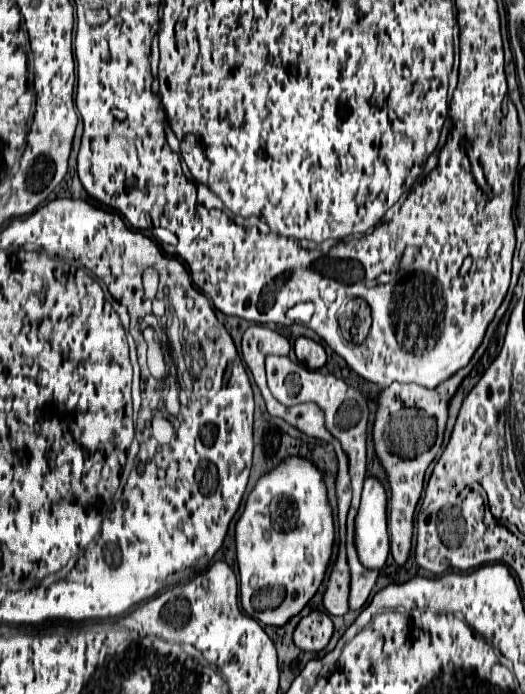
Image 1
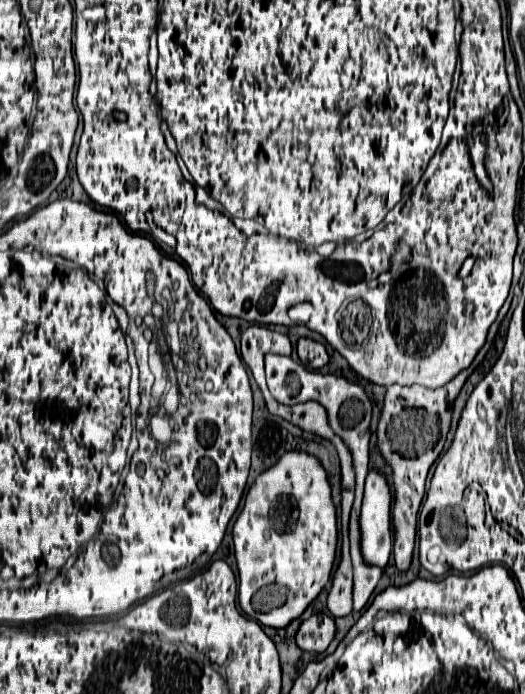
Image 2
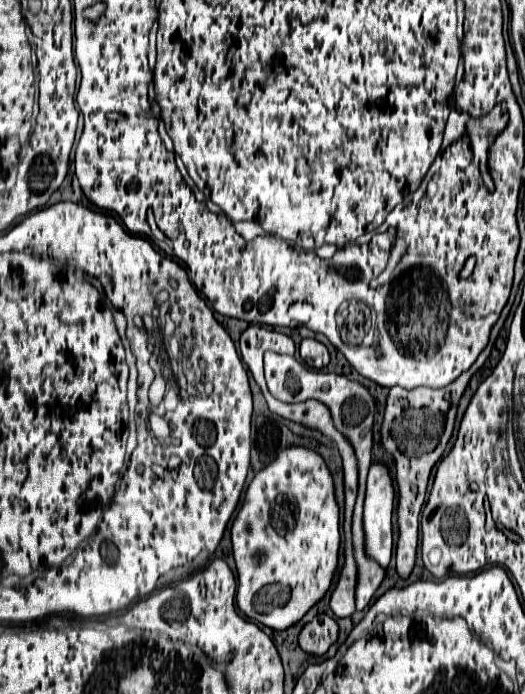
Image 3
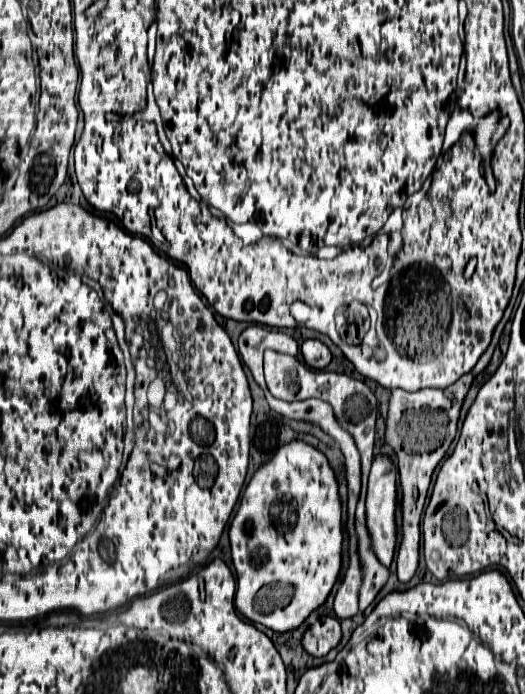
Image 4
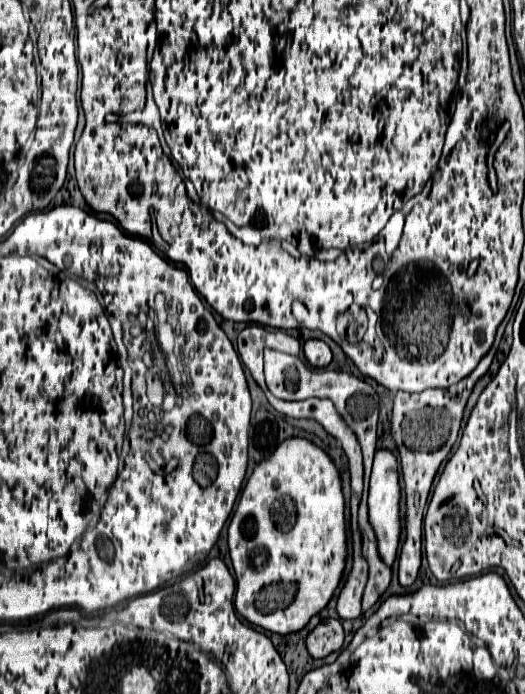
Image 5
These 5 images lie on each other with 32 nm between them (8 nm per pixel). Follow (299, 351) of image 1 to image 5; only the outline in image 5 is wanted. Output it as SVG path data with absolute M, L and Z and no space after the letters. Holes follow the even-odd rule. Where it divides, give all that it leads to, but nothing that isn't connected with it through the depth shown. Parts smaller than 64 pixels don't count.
M308 340L304 346L304 356L306 360L314 366L314 368L326 368L332 360L332 352L330 348L322 342L322 340Z

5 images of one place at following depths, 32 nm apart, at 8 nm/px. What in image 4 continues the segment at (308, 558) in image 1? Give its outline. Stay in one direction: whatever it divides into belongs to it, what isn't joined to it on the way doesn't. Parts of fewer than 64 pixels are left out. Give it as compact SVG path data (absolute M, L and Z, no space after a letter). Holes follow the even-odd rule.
M290 442L282 446L270 462L260 466L254 472L250 484L246 486L240 508L230 524L230 546L238 576L234 602L236 608L250 622L262 624L274 632L286 632L298 628L314 608L324 604L336 582L334 576L340 572L342 560L342 508L334 470L330 468L326 456L304 442ZM274 512L296 512L292 516L294 518L292 524L280 530L276 542L274 542ZM336 512L340 512L340 528L336 522ZM330 518L334 518L334 526ZM274 568L284 578L274 578Z

